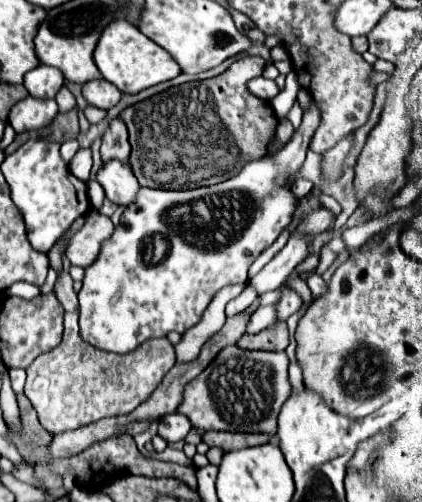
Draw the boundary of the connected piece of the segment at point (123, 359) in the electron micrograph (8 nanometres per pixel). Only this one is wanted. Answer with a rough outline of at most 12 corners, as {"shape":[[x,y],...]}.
{"shape":[[70,274],[64,338],[28,366],[50,434],[134,412],[174,366],[168,338],[130,354],[80,336]]}

